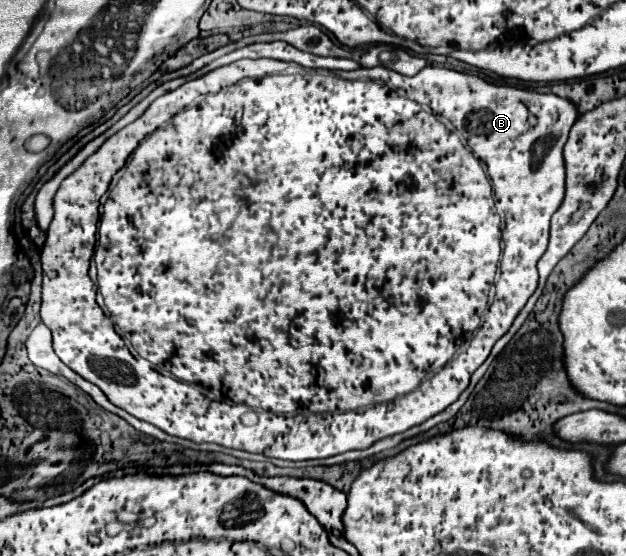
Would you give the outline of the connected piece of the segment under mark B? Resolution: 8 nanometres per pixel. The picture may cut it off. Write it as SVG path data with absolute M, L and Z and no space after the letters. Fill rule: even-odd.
M258 58L238 60L228 66L220 66L200 78L188 80L174 92L160 96L138 120L110 136L98 152L94 152L72 176L60 184L54 196L54 218L42 248L40 308L42 323L52 330L54 352L74 372L94 382L112 404L124 408L144 422L158 426L170 436L186 438L198 444L214 442L226 448L264 454L268 458L311 460L336 456L348 450L364 450L380 438L418 426L458 400L458 396L468 388L474 370L480 368L482 362L490 356L492 346L508 332L514 318L536 290L536 262L548 246L550 218L564 200L566 168L562 148L578 116L580 114L576 104L556 94L540 94L504 83L492 84L478 76L436 66L426 66L410 78L388 68L334 72L304 66L300 68L294 62ZM122 166L122 176L104 202L98 230L98 248L94 254L98 268L98 290L110 312L108 318L96 304L96 288L88 276L88 268L96 243L100 196L108 190L112 176ZM496 212L504 220L502 232L498 232L503 251L496 298L488 308L488 292L494 284L496 262L500 258L498 254L488 254L488 250L496 250L488 240L488 232L494 228L494 220L500 218ZM246 414L254 414L256 420L246 422Z

